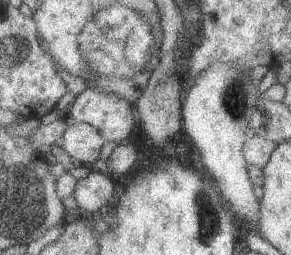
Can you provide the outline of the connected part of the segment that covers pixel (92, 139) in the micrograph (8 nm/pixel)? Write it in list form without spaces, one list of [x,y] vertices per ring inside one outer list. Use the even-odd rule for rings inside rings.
[[[77,123],[64,136],[64,148],[80,164],[92,166],[101,160],[107,142],[103,133],[91,123]]]

